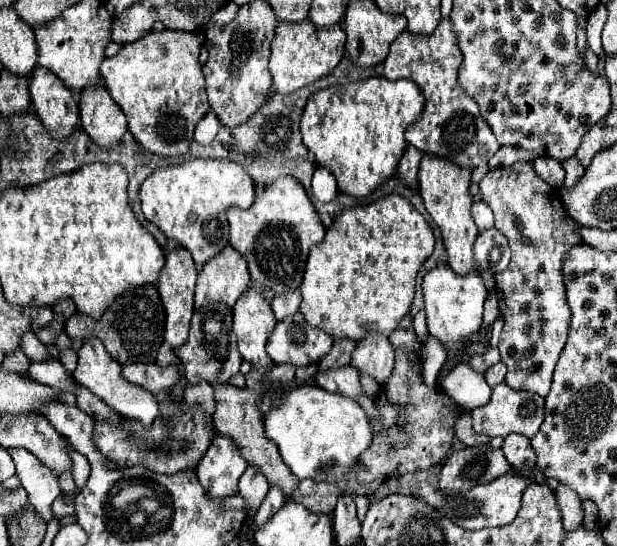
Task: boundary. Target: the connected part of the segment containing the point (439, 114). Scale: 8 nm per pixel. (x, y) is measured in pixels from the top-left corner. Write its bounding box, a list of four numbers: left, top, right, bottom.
[384,17,498,169]

